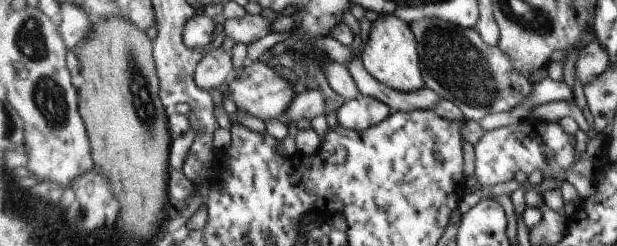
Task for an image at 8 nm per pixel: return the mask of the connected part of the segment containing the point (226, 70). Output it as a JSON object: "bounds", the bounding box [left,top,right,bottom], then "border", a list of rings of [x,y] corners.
{"bounds":[196,48,236,91],"border":[[[220,48],[207,51],[196,69],[196,84],[201,90],[208,91],[229,82],[236,73],[233,66],[233,54]]]}

